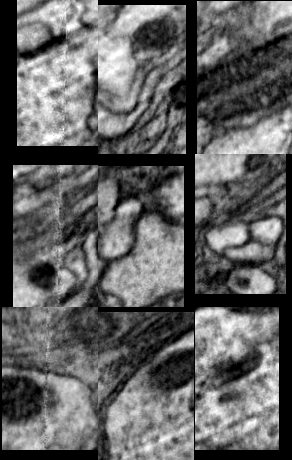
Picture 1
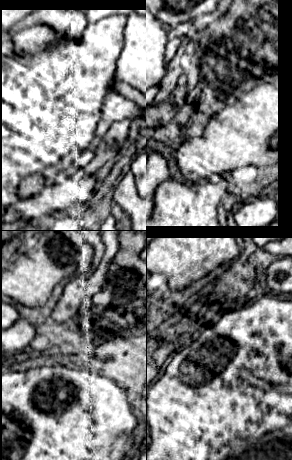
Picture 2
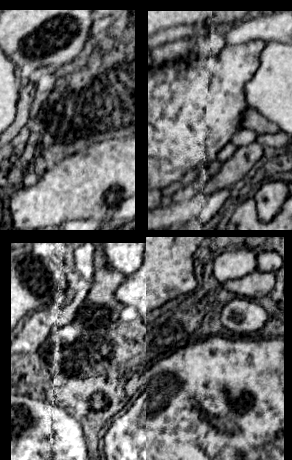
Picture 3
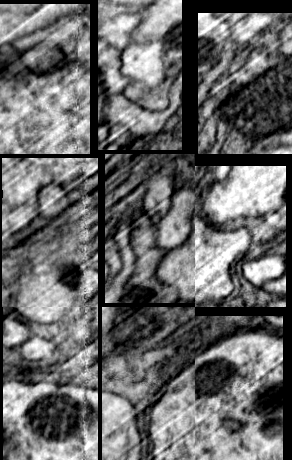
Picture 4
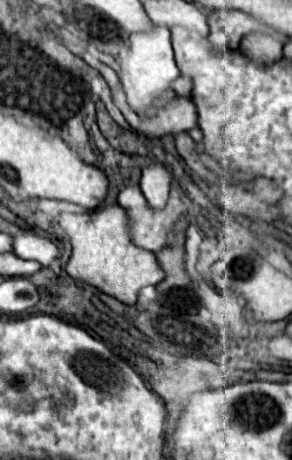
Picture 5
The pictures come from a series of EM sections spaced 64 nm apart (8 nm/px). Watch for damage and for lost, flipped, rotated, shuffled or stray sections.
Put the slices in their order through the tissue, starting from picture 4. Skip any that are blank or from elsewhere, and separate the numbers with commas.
4, 1, 5, 2, 3

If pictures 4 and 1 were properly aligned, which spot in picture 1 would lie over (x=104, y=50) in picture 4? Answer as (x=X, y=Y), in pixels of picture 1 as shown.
(x=97, y=40)

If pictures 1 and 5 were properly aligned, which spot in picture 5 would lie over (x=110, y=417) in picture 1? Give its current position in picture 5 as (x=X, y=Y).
(x=155, y=416)

